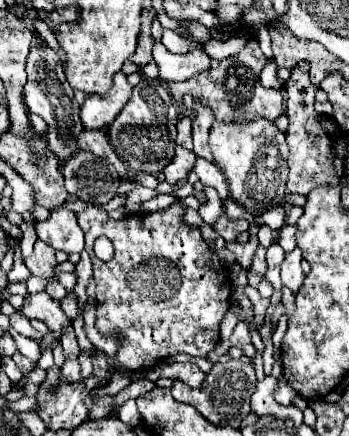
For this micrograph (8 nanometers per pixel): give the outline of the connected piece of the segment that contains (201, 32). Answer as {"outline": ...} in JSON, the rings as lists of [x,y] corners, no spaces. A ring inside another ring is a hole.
{"outline":[[[193,22],[193,24],[189,24],[187,28],[189,28],[189,32],[191,32],[191,36],[193,36],[193,38],[195,38],[197,42],[201,42],[201,44],[203,44],[203,42],[207,42],[207,40],[211,38],[211,34],[209,34],[209,30],[207,30],[205,26],[201,26],[199,22]]]}

